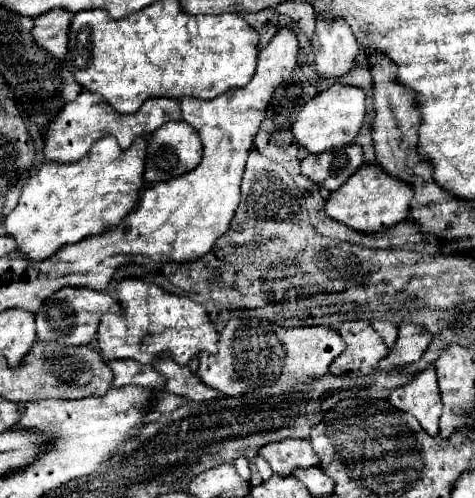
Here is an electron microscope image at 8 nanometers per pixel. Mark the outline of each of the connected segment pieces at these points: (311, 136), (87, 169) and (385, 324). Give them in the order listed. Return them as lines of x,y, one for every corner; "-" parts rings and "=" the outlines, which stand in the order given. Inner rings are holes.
334,83
332,87
318,93
316,97
312,97
304,105
300,117
292,125
292,133
294,133
296,141
298,141
298,145
306,147
310,153
322,153
322,151
352,143
354,137
358,135
362,123
364,123
364,115
366,115
364,89
=
112,135
98,139
92,149
74,163
46,161
40,169
32,171
22,189
16,209
6,217
6,235
16,239
18,249
42,261
54,255
60,247
82,241
84,237
98,235
108,227
118,225
144,187
144,161
150,137
138,137
122,151
=
372,321
372,325
374,325
374,329
380,333
380,337
384,339
384,343
386,343
388,347
392,347
398,329
396,329
390,321

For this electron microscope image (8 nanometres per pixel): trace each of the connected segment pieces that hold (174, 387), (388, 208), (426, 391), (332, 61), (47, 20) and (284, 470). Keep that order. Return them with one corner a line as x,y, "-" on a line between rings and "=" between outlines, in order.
156,359
152,363
160,375
164,375
166,379
166,391
186,397
190,401
200,401
200,399
214,399
218,395
218,391
214,391
212,387
204,385
202,381
188,369
188,367
178,367
178,363
174,363
172,359
=
366,163
362,165
338,191
330,195
326,201
326,215
356,229
374,233
386,227
392,227
404,219
408,219
410,213
410,201
414,197
414,189
408,183
402,183
396,177
390,177
380,165
=
428,365
424,371
416,373
406,385
396,387
390,393
388,401
394,407
412,413
428,435
432,437
438,435
438,419
442,413
442,401
440,401
434,365
=
316,15
312,49
320,77
338,77
348,73
360,53
360,45
350,25
344,23
342,17
332,21
322,15
=
50,11
50,15
40,15
34,19
32,39
42,51
46,51
54,59
62,59
66,55
66,31
72,15
66,11
=
308,439
274,441
260,447
258,455
264,457
270,463
272,471
278,475
290,475
298,467
314,467
320,463

